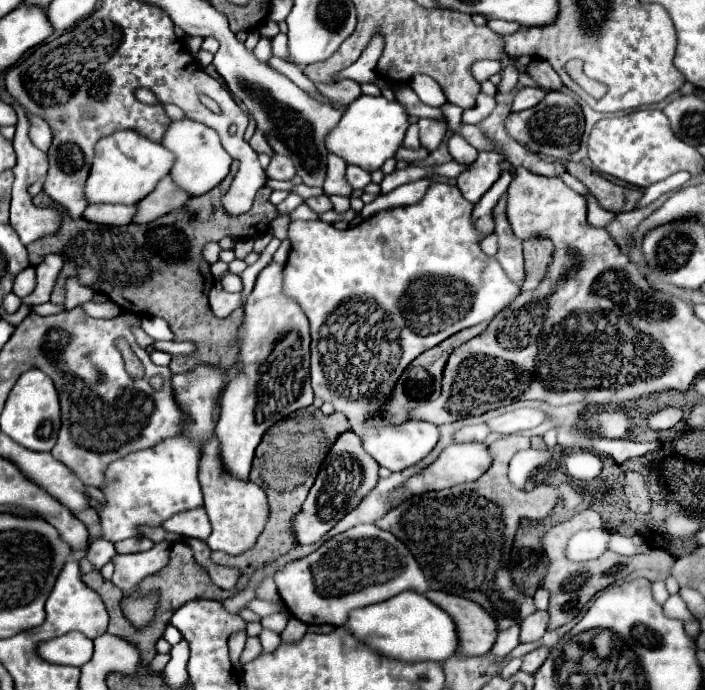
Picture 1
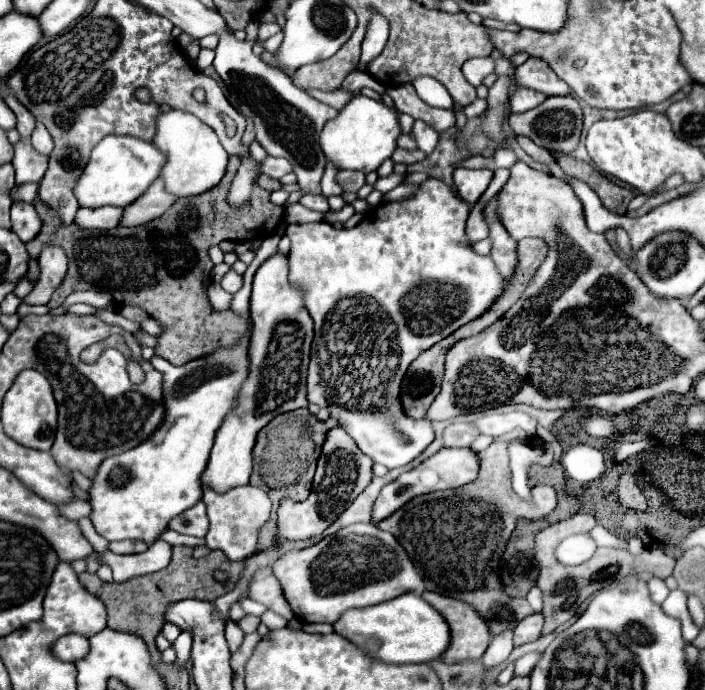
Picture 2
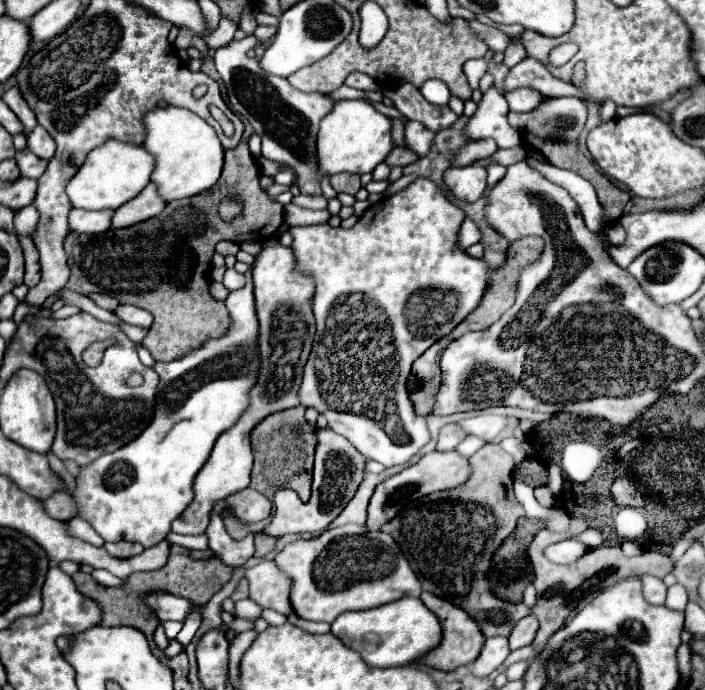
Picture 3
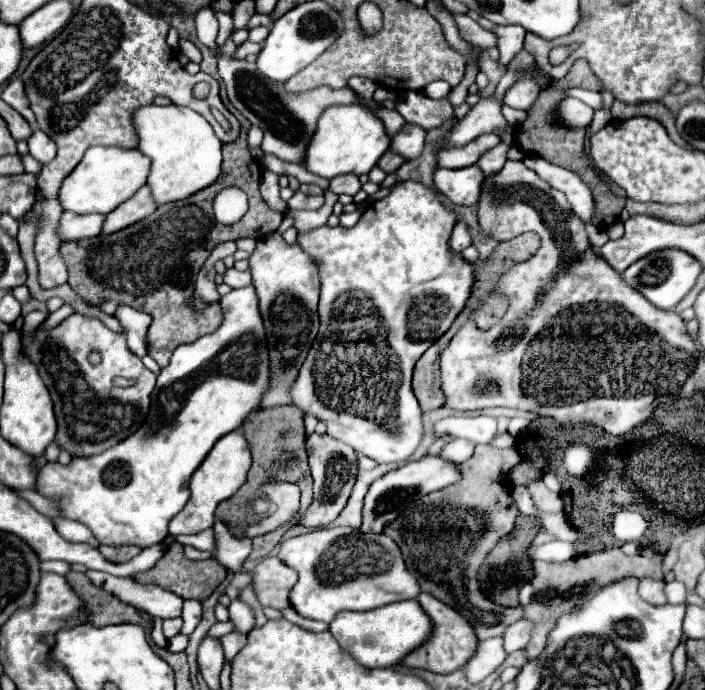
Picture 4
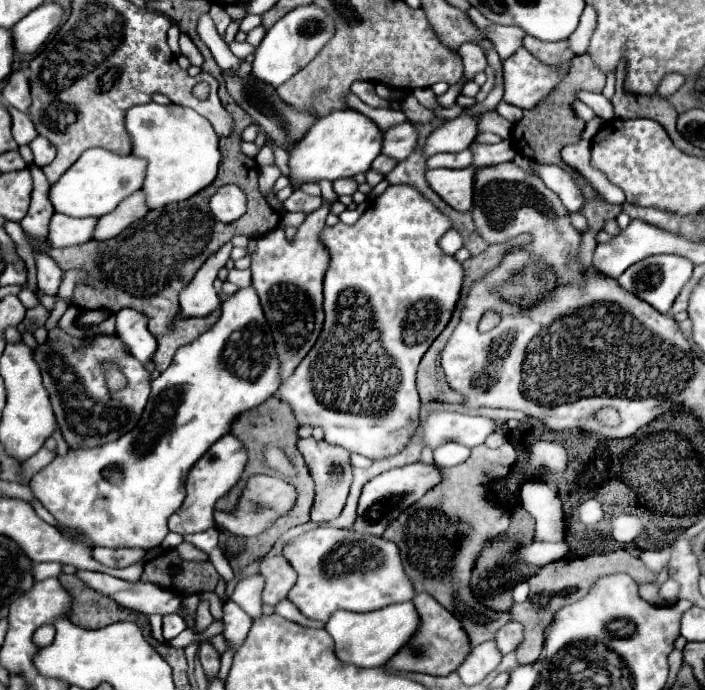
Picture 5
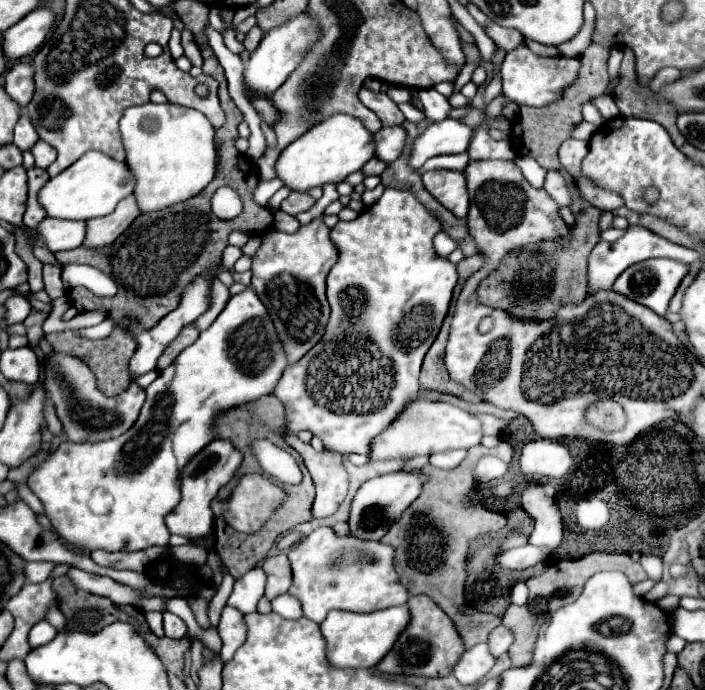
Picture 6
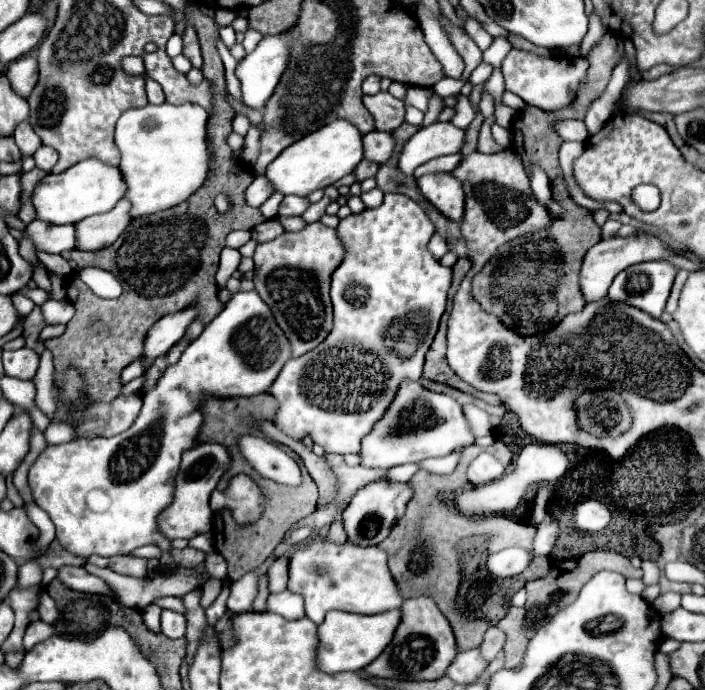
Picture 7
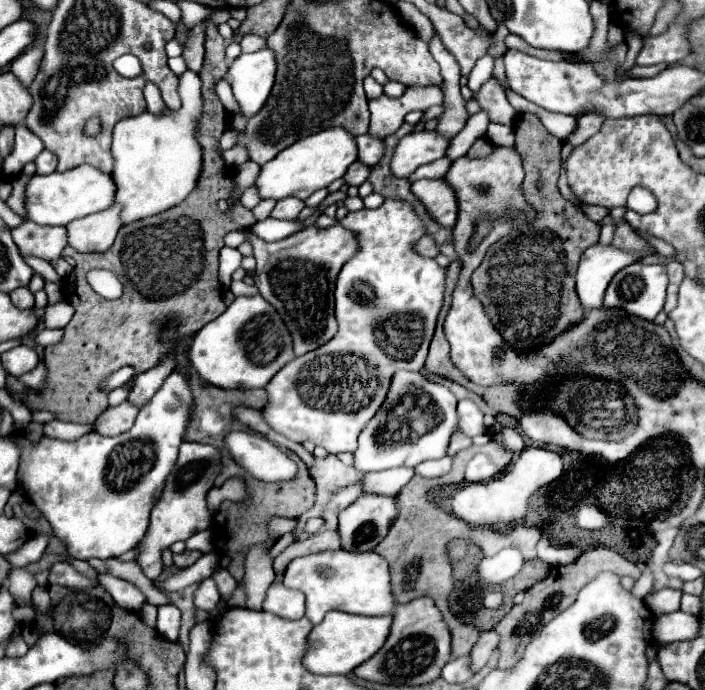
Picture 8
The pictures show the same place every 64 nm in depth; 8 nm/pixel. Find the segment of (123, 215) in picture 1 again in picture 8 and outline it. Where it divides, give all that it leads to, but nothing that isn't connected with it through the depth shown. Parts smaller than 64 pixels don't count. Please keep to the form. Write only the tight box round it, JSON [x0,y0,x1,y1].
[12,220,68,262]

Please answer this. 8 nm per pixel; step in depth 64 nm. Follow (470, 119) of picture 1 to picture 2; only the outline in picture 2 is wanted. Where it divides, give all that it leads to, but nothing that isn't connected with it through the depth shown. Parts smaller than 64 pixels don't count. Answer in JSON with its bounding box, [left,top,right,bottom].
[464,98,488,118]

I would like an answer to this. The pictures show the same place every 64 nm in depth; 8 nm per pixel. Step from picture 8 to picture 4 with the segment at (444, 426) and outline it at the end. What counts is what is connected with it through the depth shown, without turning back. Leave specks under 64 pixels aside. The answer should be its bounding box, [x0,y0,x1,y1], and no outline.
[434,416,498,444]

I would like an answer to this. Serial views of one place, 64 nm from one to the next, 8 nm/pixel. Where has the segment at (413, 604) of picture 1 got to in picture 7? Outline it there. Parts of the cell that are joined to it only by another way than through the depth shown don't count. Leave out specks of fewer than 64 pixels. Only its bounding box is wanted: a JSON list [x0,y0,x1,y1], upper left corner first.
[318,610,402,674]

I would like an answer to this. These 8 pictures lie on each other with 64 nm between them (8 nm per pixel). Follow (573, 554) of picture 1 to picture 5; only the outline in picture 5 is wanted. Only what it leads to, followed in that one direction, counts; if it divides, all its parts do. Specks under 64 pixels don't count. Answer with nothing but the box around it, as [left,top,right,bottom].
[528,542,568,566]

